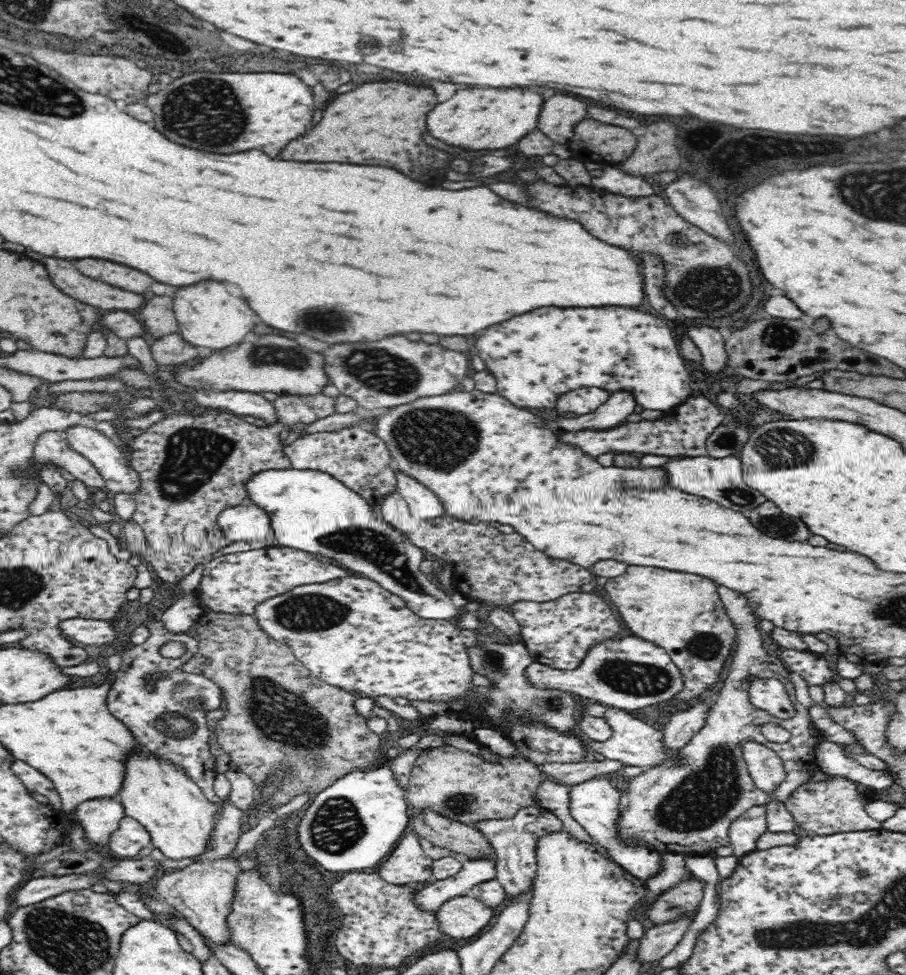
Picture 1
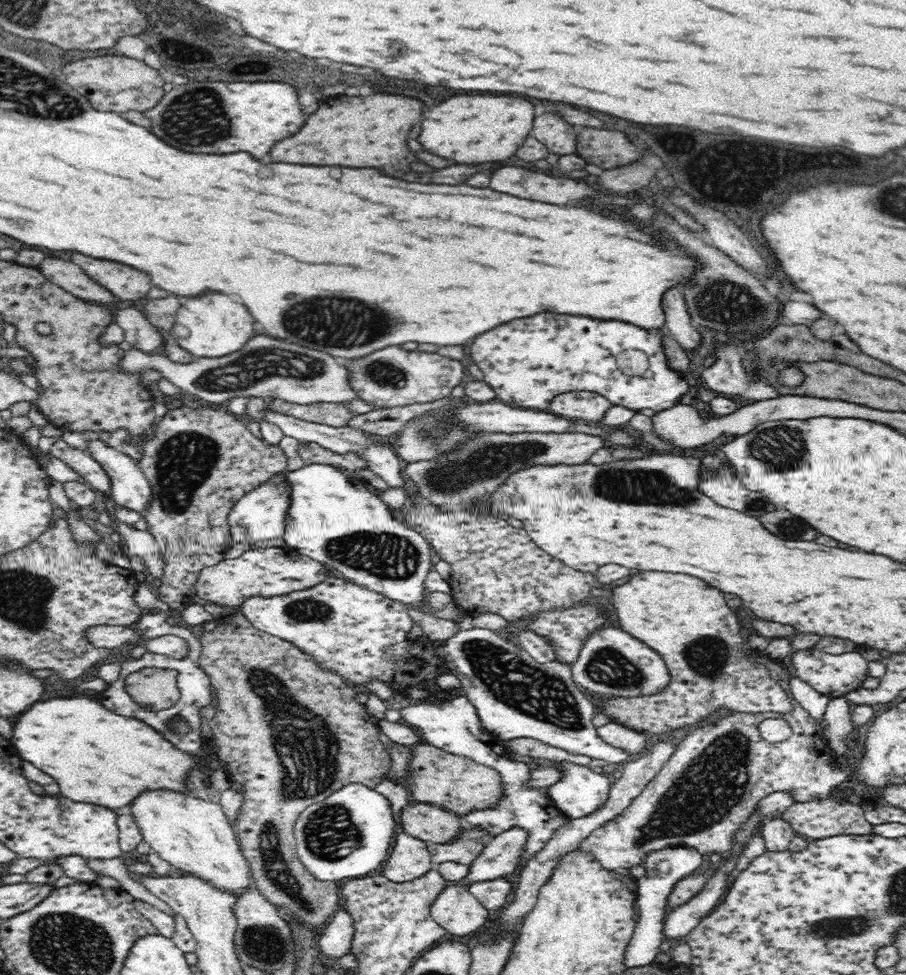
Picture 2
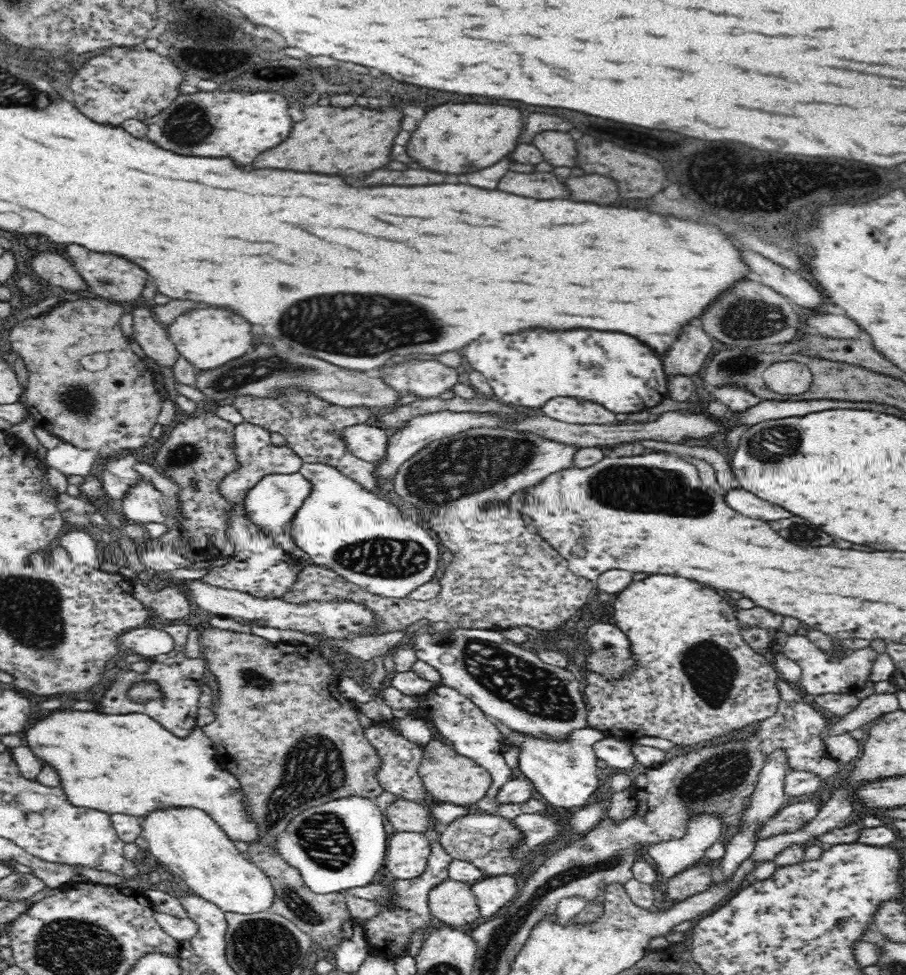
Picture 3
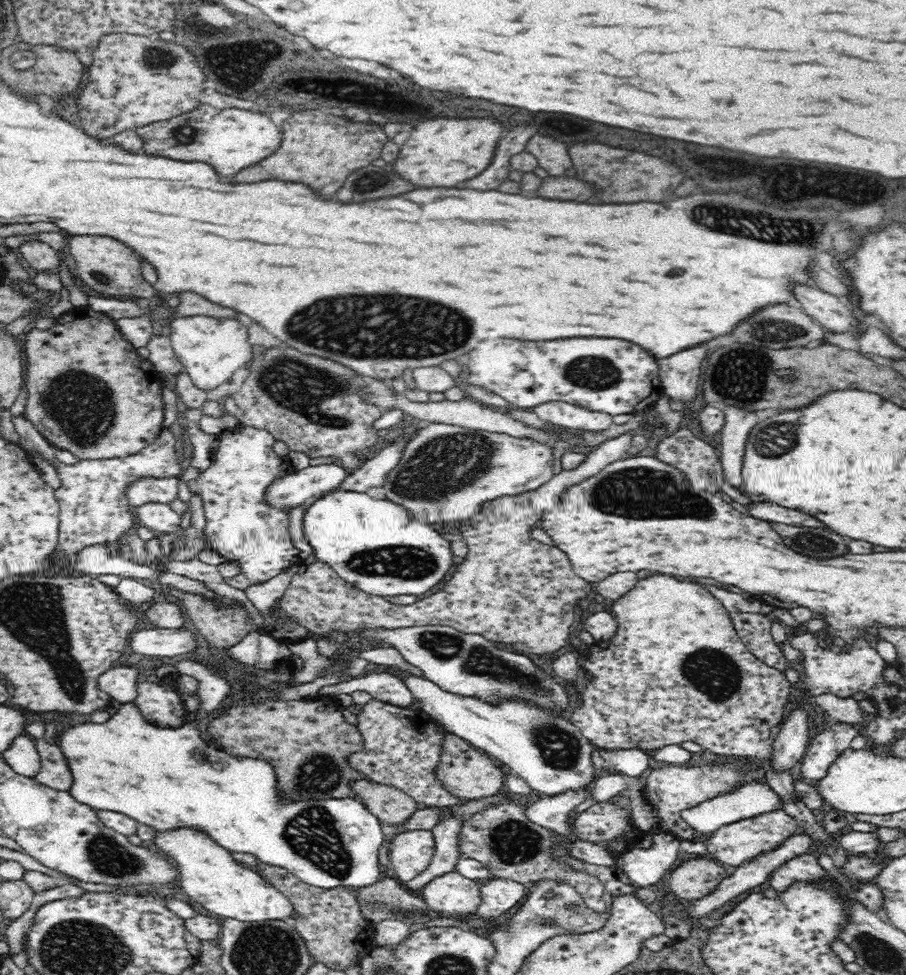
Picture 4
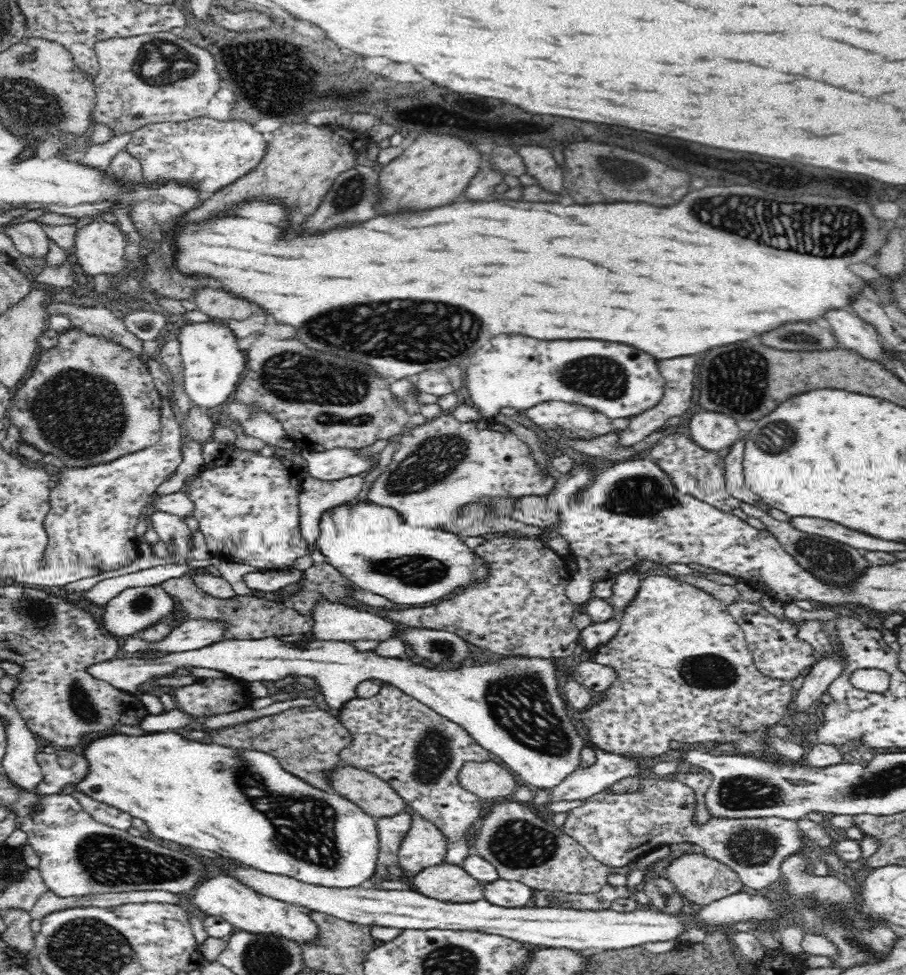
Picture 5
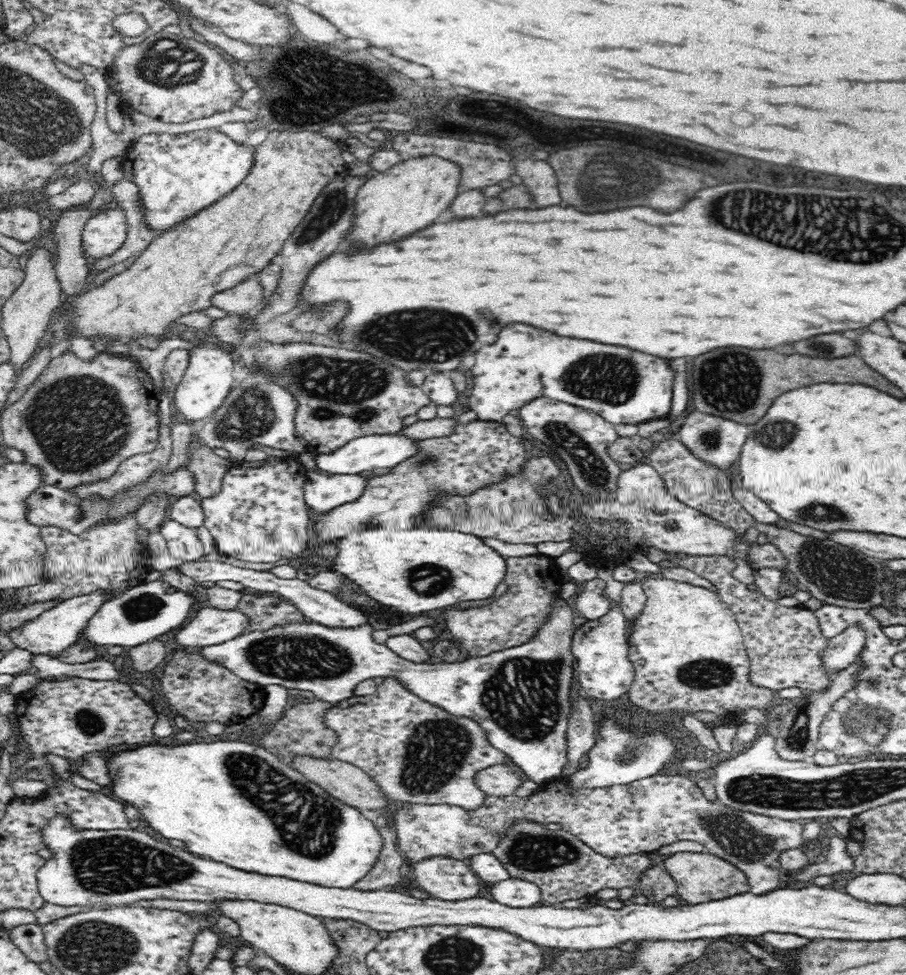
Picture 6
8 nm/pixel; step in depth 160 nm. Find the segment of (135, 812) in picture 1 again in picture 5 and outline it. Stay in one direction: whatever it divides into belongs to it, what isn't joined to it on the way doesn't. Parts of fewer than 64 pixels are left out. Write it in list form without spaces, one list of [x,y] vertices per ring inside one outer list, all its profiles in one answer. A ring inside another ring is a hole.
[[[210,863],[208,866],[212,868],[211,880],[200,885],[192,893],[192,901],[202,912],[206,912],[209,916],[222,917],[233,924],[237,930],[243,930],[248,934],[269,934],[289,940],[302,950],[308,946],[316,946],[320,942],[320,927],[314,922],[309,912],[299,906],[256,894],[242,887],[240,883],[236,883],[234,879],[221,874],[220,867]]]

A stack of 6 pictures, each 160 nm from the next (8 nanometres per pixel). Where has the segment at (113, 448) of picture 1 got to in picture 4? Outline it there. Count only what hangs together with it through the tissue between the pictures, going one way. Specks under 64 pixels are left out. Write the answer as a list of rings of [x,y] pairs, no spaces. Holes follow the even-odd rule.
[[[146,504],[134,507],[141,524],[157,533],[161,538],[166,534],[182,533],[182,519],[166,504]]]

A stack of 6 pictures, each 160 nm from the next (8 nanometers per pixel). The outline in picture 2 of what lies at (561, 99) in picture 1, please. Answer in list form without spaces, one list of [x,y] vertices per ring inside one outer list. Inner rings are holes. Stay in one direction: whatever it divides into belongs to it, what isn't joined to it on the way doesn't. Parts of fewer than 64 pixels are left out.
[[[546,114],[534,120],[532,136],[538,142],[545,144],[550,154],[568,156],[576,153],[577,131],[572,126],[566,126],[566,122],[562,122],[554,114]]]

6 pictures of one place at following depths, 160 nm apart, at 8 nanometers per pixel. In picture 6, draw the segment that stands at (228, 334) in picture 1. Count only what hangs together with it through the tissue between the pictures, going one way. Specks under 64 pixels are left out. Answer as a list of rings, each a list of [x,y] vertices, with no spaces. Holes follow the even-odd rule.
[[[209,342],[190,350],[189,353],[190,364],[188,364],[180,384],[171,389],[173,394],[171,408],[174,418],[187,423],[196,422],[196,420],[203,422],[204,418],[212,416],[228,397],[232,382],[234,382],[232,373],[238,365],[232,360],[227,350],[222,350],[219,346],[209,344]]]

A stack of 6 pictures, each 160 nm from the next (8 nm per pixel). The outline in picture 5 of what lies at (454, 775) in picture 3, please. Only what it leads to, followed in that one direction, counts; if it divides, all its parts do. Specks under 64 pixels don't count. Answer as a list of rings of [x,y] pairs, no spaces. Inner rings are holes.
[[[494,761],[468,762],[460,772],[460,784],[488,803],[492,799],[510,796],[517,790],[514,774]]]

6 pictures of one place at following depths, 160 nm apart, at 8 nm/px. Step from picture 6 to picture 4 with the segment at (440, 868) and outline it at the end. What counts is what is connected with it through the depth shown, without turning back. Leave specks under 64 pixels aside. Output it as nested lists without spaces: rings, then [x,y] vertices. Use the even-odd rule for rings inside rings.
[[[456,871],[437,875],[421,892],[428,907],[444,914],[472,913],[482,902],[480,883]]]

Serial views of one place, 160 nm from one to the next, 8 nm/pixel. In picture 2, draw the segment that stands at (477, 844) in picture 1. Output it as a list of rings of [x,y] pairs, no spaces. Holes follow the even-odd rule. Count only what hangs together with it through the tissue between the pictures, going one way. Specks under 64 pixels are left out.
[[[411,802],[399,813],[402,832],[430,843],[451,841],[462,828],[455,814],[435,805]]]

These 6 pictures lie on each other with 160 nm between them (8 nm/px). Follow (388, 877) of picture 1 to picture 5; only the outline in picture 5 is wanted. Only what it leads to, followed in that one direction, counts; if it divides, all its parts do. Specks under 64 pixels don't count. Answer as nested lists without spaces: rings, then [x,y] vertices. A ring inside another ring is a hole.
[[[414,814],[398,855],[398,865],[406,874],[420,872],[424,867],[444,863],[450,850],[450,837],[436,821]]]

